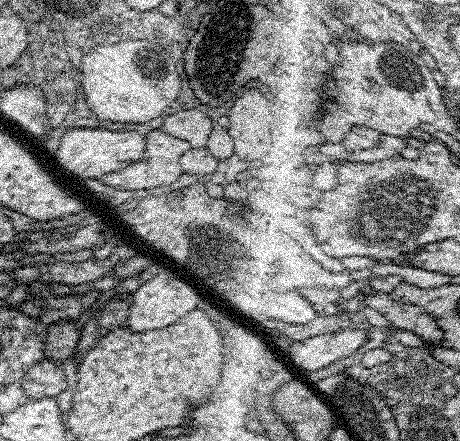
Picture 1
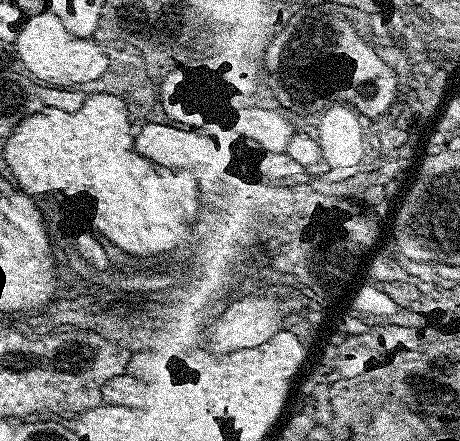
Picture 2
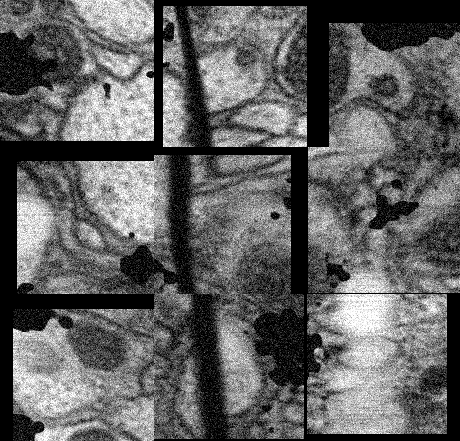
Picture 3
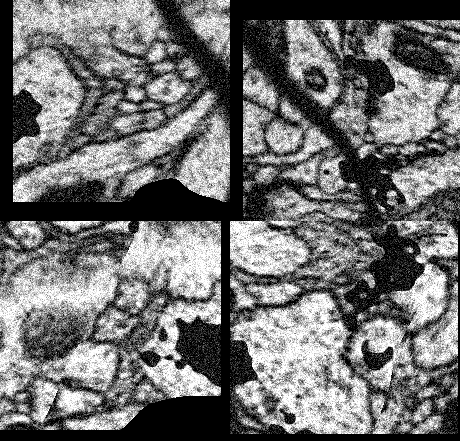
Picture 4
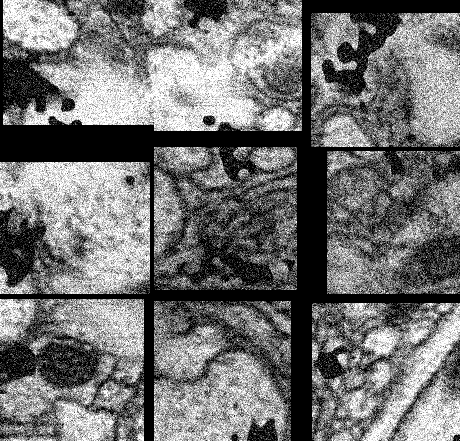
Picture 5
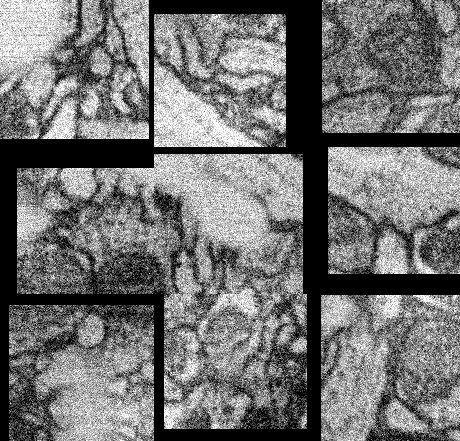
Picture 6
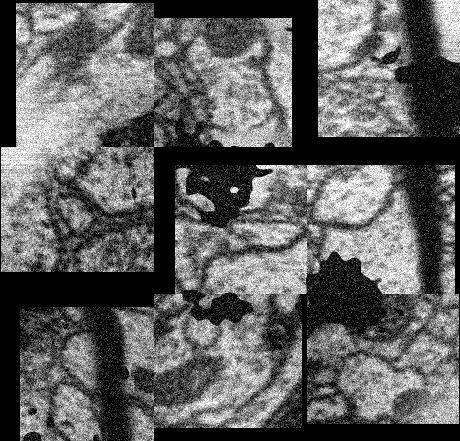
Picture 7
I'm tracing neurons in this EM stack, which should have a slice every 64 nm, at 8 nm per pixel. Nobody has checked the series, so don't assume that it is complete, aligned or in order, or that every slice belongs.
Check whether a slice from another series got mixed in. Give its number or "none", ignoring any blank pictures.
6

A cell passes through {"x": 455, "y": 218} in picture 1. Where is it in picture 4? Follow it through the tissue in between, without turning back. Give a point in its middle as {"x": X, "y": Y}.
{"x": 440, "y": 209}

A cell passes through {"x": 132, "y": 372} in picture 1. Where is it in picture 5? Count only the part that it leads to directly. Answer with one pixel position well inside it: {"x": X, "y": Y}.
{"x": 189, "y": 430}

